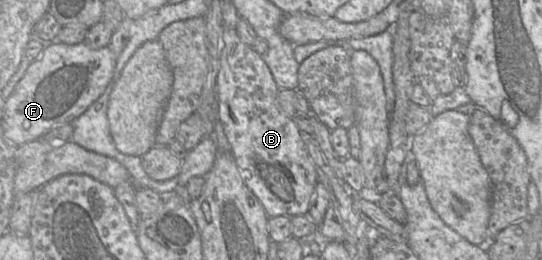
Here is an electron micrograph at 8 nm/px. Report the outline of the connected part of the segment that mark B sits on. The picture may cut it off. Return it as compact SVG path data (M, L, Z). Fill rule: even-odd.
M225 28L220 69L216 80L216 112L221 123L239 173L245 185L262 203L269 218L276 216L304 216L318 182L313 161L307 151L306 136L293 119L285 116L278 107L279 88L261 55L244 44L236 29Z

